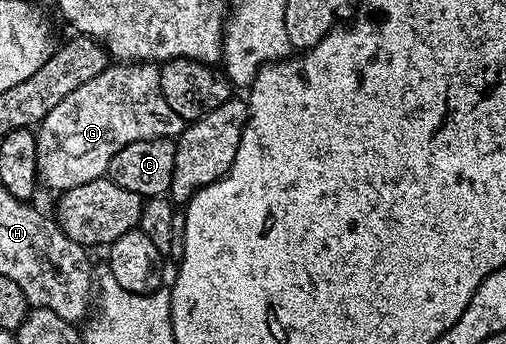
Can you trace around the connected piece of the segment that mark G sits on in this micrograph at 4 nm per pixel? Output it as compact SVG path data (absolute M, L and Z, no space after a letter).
M114 62L107 66L100 74L96 74L96 78L92 78L88 82L84 82L84 86L76 86L76 90L72 90L72 94L68 94L68 98L64 98L64 102L60 102L52 110L48 110L48 114L42 119L41 124L36 128L36 166L38 167L38 178L43 185L47 184L50 188L55 188L55 193L61 194L67 192L72 186L80 186L84 182L92 182L93 180L101 180L106 176L108 170L108 162L112 162L112 158L120 150L124 150L124 146L128 146L132 142L140 142L148 138L176 138L186 129L187 121L180 118L180 114L176 114L176 110L172 110L172 106L168 106L168 98L164 98L164 94L160 90L160 68L154 62Z

